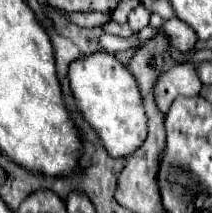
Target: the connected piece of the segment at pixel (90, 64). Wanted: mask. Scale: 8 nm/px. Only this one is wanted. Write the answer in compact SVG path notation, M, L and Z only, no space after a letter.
M99 51L73 61L69 67L69 85L73 89L79 111L99 133L103 147L111 157L127 157L135 153L139 145L143 145L147 133L143 97L137 87L137 79L115 55Z

